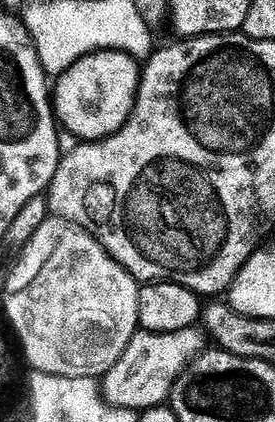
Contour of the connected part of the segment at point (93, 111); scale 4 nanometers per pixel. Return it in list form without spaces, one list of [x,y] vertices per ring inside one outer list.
[[[99,50],[80,58],[76,64],[56,79],[51,101],[55,117],[77,140],[109,138],[124,126],[137,99],[142,67],[138,59],[122,50]]]

